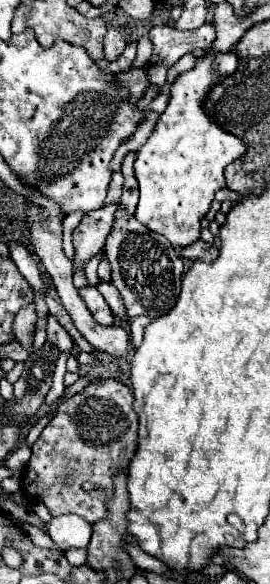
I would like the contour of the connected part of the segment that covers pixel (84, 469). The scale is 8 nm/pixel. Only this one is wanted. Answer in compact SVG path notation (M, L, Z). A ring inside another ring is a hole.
M95 379L81 393L59 403L53 419L43 429L39 439L33 445L33 455L29 459L29 471L23 473L23 495L29 497L31 503L41 501L53 517L75 513L89 523L97 523L99 519L107 519L107 501L113 497L113 477L127 467L137 449L137 413L133 411L133 393L117 379ZM83 481L91 481L101 487L95 491L85 491L81 487Z

